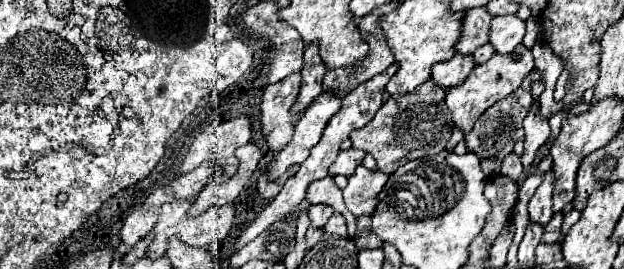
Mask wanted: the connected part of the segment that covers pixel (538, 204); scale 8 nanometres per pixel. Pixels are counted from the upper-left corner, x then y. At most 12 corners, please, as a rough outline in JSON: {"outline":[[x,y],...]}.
{"outline":[[552,170],[528,204],[532,222],[546,226],[552,218]]}

